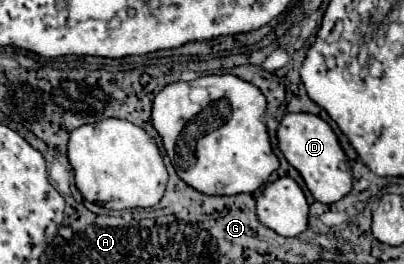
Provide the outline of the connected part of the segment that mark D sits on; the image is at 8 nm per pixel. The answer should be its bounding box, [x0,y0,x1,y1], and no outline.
[277,112,353,204]

